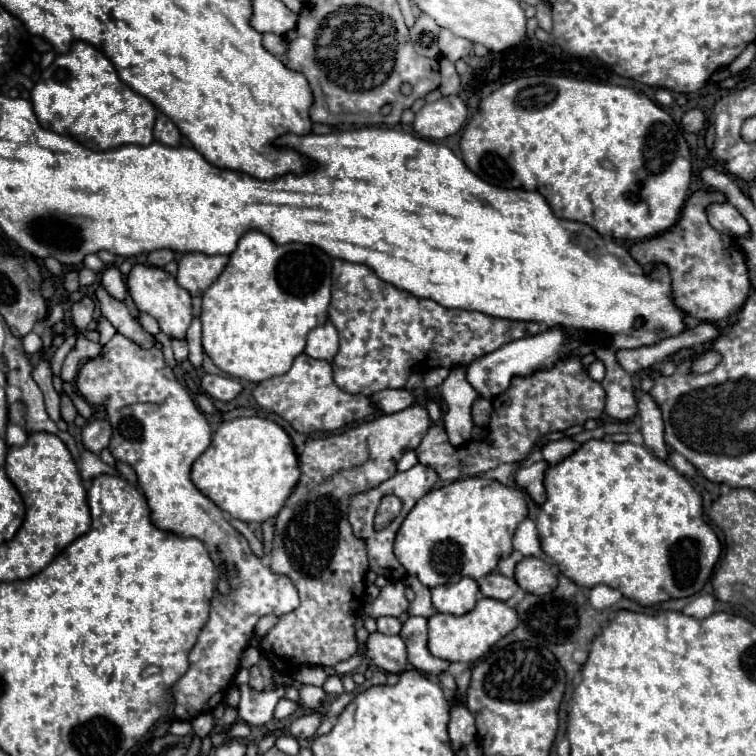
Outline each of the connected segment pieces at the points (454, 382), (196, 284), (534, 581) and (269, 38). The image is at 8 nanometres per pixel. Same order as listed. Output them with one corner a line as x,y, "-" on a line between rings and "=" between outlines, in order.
453,366
441,384
441,396
449,406
449,412
445,414
445,430
449,434
449,442
455,448
471,442
471,406
477,400
477,392
467,382
465,370
467,366
=
183,254
179,258
177,282
191,296
201,296
223,272
227,256
203,256
203,254
=
523,558
515,568
517,584
535,596
549,594
557,588
557,576
551,572
551,566
541,558
=
263,34
263,46
265,46
265,50
269,50
275,56
285,54
285,50
287,50
285,38
277,36
277,34

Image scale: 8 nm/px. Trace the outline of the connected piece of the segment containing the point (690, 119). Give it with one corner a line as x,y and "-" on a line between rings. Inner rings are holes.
699,108
689,110
689,112
683,116
683,126
685,126
685,130
699,130
699,128
703,128
703,124
705,124
705,116
703,116
703,112
701,112

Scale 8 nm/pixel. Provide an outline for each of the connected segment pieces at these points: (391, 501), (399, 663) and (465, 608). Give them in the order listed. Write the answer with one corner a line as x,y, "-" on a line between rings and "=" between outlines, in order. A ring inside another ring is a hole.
385,496
379,504
375,524
383,524
383,528
385,528
393,518
399,516
399,512
401,512
401,500
395,496
=
379,632
369,634
367,656
385,672
399,674
407,668
407,648
401,636
383,636
=
461,578
457,584
435,586
431,594
437,612
461,616
475,608
475,602
479,598
479,586
471,578

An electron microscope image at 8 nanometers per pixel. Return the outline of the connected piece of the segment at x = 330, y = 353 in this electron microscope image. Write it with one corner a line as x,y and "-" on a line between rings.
329,320
309,332
305,354
309,354
311,358
331,362
337,350
339,350
339,334

